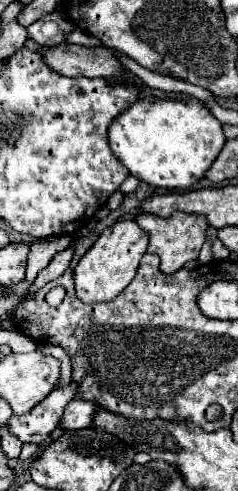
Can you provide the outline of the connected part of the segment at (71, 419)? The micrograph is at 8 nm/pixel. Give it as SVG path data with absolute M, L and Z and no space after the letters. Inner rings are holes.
M74 399L68 403L68 409L64 411L64 417L62 417L62 425L66 429L82 429L82 427L90 427L92 425L92 417L96 415L100 407L98 405L92 405L92 401L80 401L80 399Z

